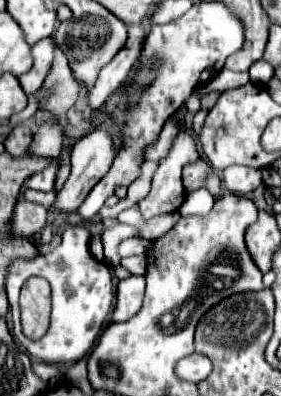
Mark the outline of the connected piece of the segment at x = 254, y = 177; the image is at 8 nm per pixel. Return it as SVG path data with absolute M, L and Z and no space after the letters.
M231 166L223 170L223 182L229 192L245 196L245 194L251 194L255 188L259 188L263 178L261 178L261 170L253 170L245 166Z

